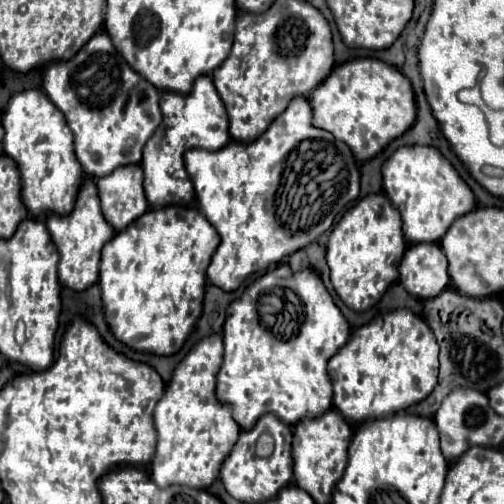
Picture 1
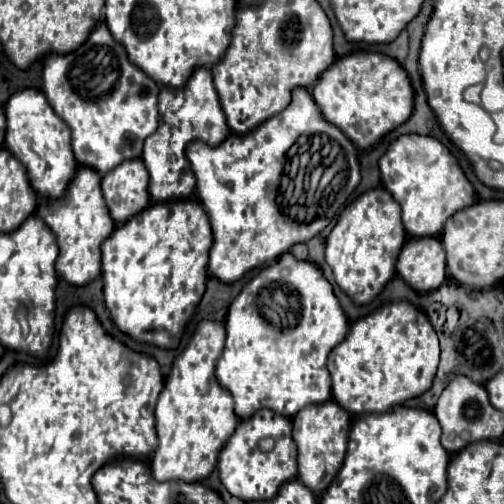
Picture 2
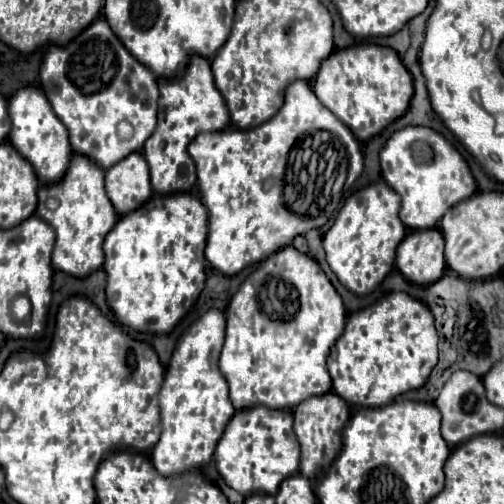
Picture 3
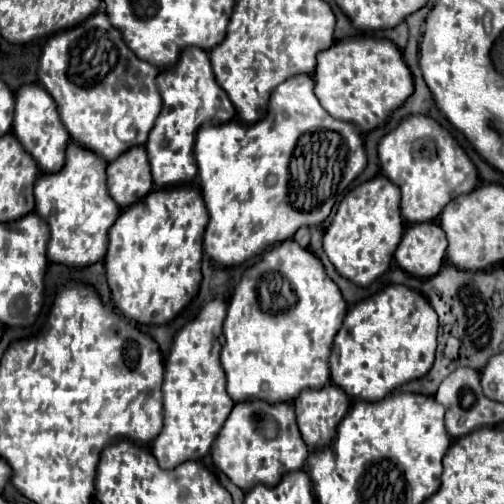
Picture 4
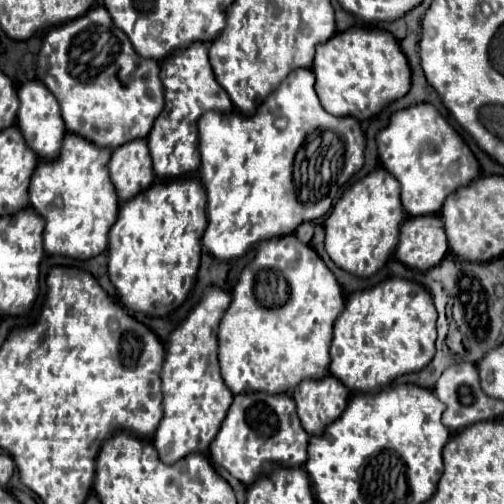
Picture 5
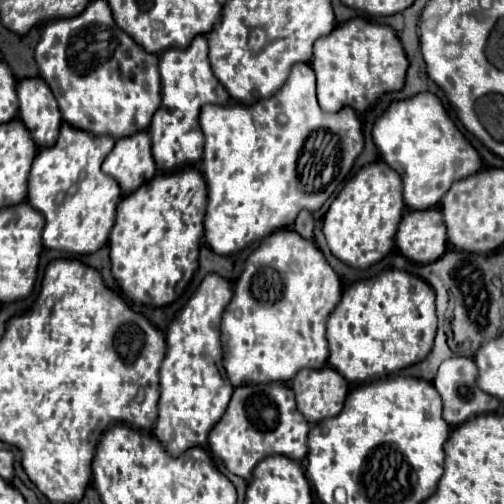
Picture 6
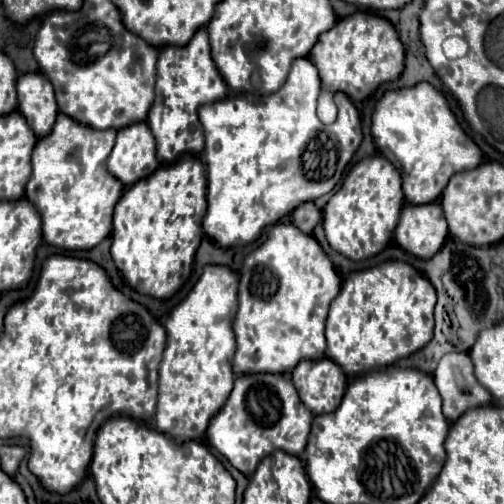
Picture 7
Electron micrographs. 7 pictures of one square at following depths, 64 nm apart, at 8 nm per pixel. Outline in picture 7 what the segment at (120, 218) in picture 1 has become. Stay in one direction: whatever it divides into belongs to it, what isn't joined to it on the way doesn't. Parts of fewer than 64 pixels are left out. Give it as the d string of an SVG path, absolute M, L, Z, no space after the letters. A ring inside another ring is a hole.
M134 122L118 130L106 166L126 186L150 176L160 166L156 144L146 122Z

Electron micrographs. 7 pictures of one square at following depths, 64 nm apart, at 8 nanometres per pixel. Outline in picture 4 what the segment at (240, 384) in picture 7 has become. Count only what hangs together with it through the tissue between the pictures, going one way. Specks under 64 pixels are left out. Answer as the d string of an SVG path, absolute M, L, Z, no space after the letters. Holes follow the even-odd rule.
M266 400L236 402L224 422L214 446L214 464L244 492L256 484L274 486L282 474L300 470L308 458L308 446L298 430L294 406L290 402L268 404Z

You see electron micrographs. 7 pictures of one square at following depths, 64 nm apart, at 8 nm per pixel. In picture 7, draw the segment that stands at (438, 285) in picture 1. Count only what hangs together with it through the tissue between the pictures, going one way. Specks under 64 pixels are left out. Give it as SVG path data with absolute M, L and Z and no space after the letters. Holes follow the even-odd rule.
M438 202L406 204L400 214L394 238L418 258L432 258L448 236L448 222Z

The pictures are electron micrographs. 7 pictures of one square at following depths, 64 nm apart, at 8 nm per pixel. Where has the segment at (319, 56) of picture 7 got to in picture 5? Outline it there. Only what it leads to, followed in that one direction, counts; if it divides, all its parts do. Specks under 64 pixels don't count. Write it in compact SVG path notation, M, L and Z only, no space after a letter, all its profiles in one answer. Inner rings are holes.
M352 26L342 34L336 32L328 42L316 46L312 72L316 74L320 104L332 116L368 120L410 90L410 68L398 40L390 32L378 28Z

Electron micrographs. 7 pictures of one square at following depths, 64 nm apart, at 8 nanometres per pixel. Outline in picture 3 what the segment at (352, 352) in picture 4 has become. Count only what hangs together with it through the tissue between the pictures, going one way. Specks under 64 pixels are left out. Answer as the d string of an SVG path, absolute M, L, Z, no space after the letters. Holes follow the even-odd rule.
M390 292L376 304L348 314L342 336L330 350L332 390L352 406L384 406L398 394L420 388L438 362L434 316L406 292Z

